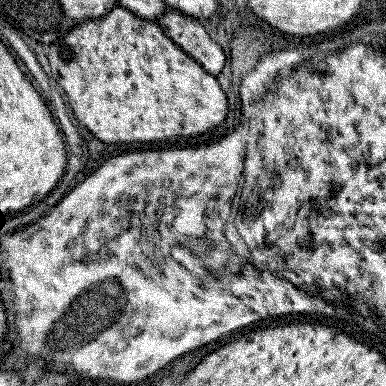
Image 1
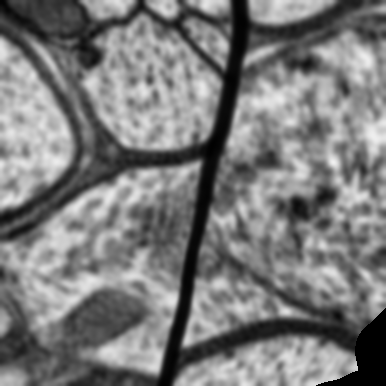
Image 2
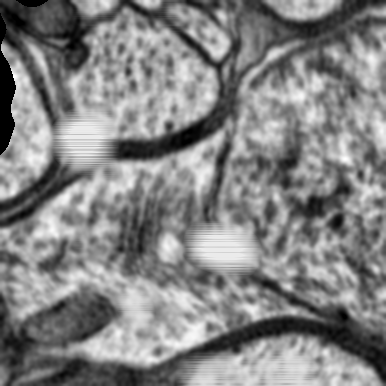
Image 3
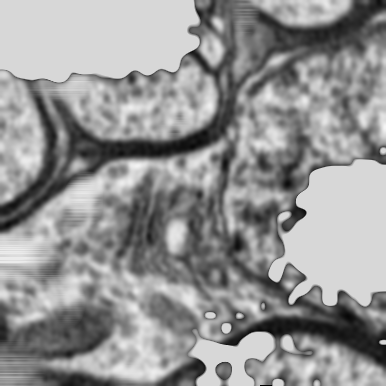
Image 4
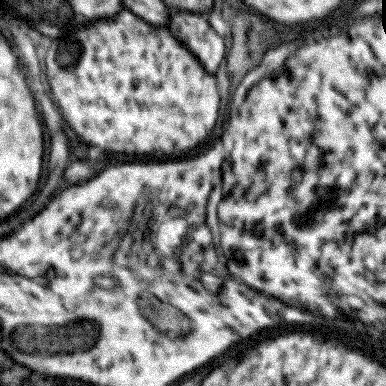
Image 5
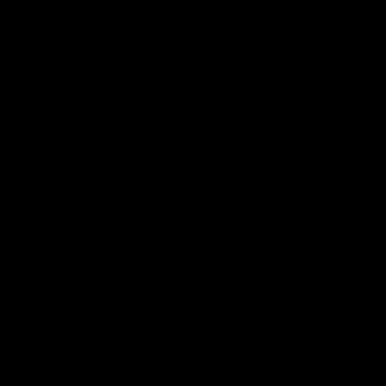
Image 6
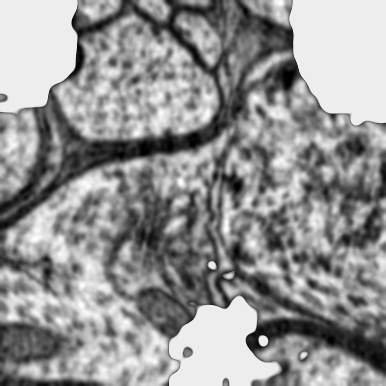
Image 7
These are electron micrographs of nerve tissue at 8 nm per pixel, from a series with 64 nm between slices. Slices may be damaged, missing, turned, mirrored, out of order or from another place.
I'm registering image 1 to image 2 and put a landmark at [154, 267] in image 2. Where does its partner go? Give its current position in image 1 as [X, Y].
[135, 255]

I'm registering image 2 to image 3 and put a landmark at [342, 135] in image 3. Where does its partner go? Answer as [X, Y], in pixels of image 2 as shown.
[331, 137]

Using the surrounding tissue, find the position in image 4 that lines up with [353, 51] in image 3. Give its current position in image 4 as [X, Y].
[366, 57]

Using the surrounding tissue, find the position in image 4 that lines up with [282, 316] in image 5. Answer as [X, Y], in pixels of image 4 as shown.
[281, 312]

